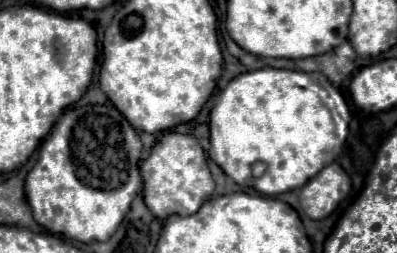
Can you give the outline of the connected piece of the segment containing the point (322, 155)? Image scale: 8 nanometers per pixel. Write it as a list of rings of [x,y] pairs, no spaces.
[[[272,67],[248,71],[248,73],[242,73],[238,77],[234,77],[228,83],[228,87],[215,96],[214,109],[210,111],[210,159],[216,161],[216,157],[218,157],[216,163],[222,167],[222,171],[228,177],[232,177],[241,187],[252,187],[252,189],[263,195],[280,195],[294,189],[299,189],[300,192],[302,187],[306,185],[306,181],[312,179],[322,167],[326,167],[330,163],[337,163],[337,157],[341,153],[348,136],[350,120],[351,114],[344,97],[321,73],[305,73]]]

